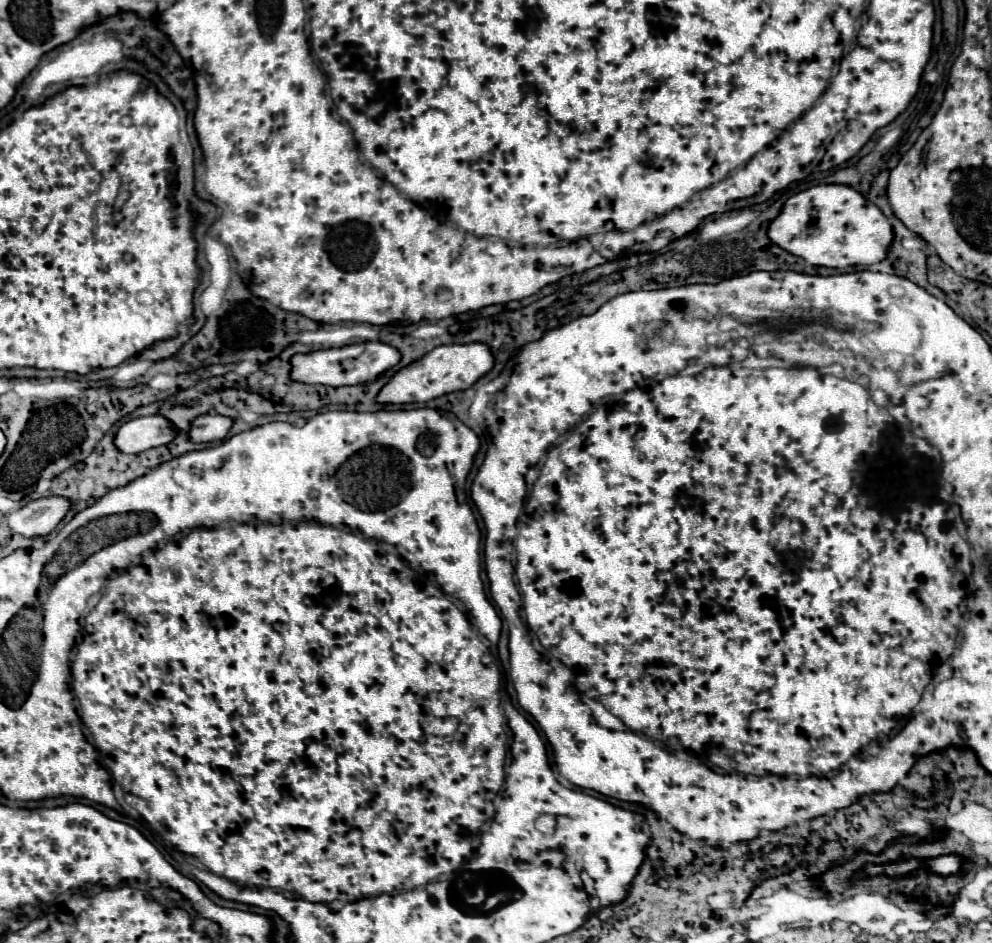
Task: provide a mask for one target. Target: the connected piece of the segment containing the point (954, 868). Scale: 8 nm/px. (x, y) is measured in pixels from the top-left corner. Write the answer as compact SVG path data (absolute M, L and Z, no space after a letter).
M946 855L946 857L936 857L936 859L930 859L928 861L930 869L934 873L940 873L940 875L952 875L952 873L958 873L960 865L962 865L962 859L958 855Z

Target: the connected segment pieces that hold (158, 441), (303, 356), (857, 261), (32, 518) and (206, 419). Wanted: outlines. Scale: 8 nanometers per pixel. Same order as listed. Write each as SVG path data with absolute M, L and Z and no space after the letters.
M150 415L122 423L114 437L114 445L122 453L142 453L146 449L166 445L174 437L176 429L168 419Z
M366 341L356 345L346 345L338 349L322 349L322 351L310 351L310 353L298 353L290 359L292 371L290 379L298 383L308 385L330 385L330 387L342 387L342 385L360 385L374 381L380 373L394 367L400 361L400 353L386 343L380 341Z
M816 185L816 187L810 187L806 191L792 195L784 203L780 215L768 227L768 237L774 245L782 247L784 251L790 251L796 257L802 257L810 265L836 267L836 269L880 263L886 257L892 235L894 235L892 225L888 223L884 213L848 185Z
M46 497L30 501L26 507L10 513L6 525L12 533L24 537L44 537L48 535L68 513L70 503L64 497Z
M214 413L200 415L190 425L190 441L192 443L210 443L216 439L224 439L232 427L230 417L220 417Z

